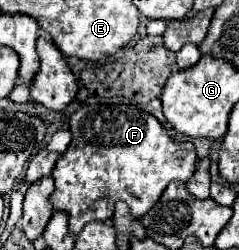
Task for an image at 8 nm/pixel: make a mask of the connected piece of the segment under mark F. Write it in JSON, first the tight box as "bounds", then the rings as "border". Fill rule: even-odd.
{"bounds":[50,104,196,234],"border":[[[132,104],[82,106],[70,116],[70,132],[72,142],[52,172],[56,190],[50,202],[54,210],[68,214],[72,234],[88,222],[112,218],[118,200],[124,200],[132,216],[140,218],[172,180],[186,182],[196,170],[194,144],[174,140],[158,118]]]}

